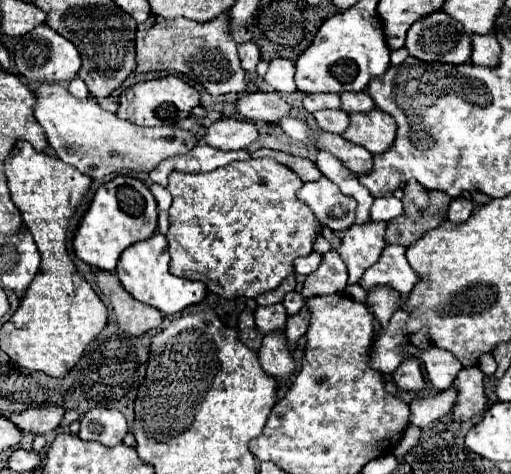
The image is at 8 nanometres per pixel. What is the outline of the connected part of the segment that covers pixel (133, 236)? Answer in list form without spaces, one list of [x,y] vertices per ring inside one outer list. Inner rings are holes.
[[[118,176],[96,190],[94,200],[84,218],[80,220],[80,228],[74,236],[74,252],[80,260],[84,260],[90,266],[114,272],[120,254],[128,246],[154,236],[156,226],[158,206],[150,190],[144,186],[144,182],[128,176]]]

